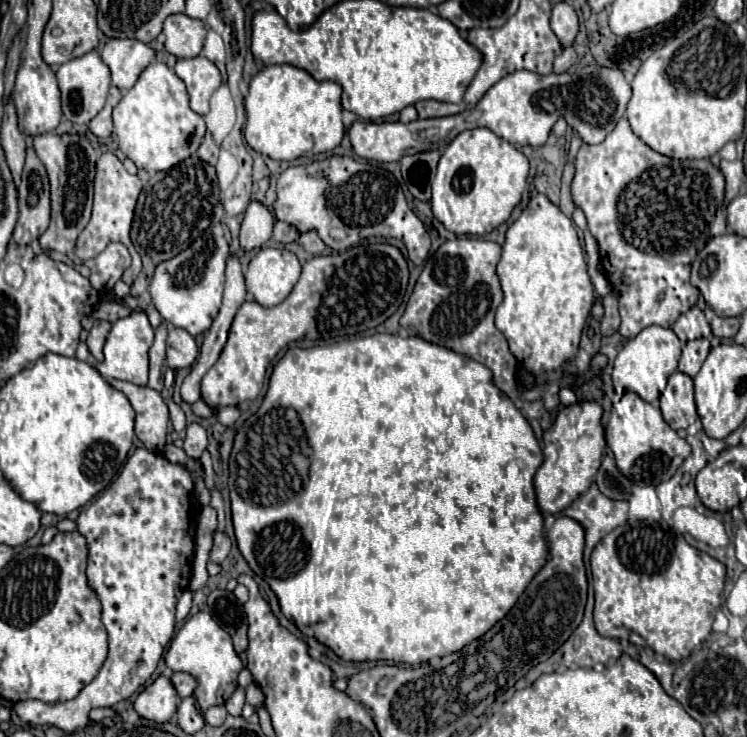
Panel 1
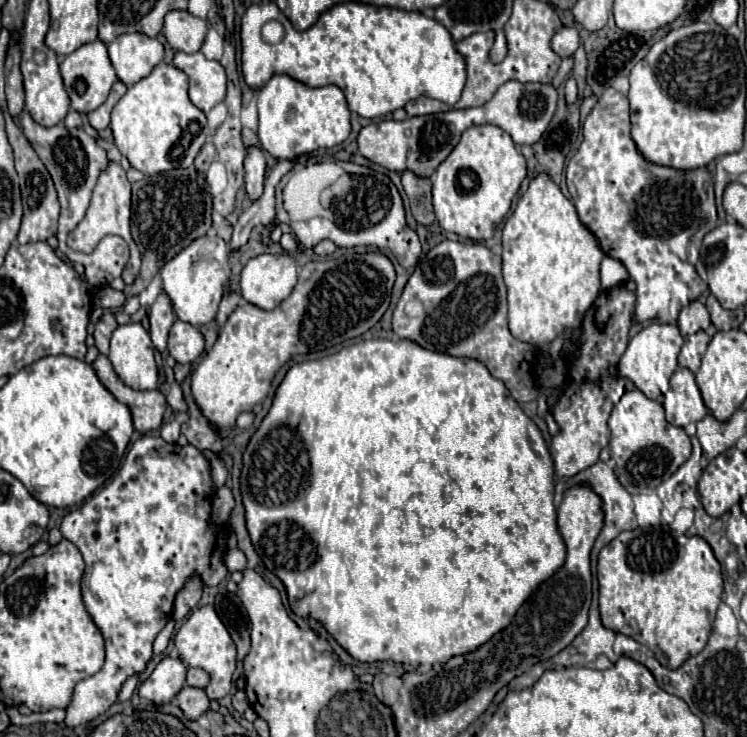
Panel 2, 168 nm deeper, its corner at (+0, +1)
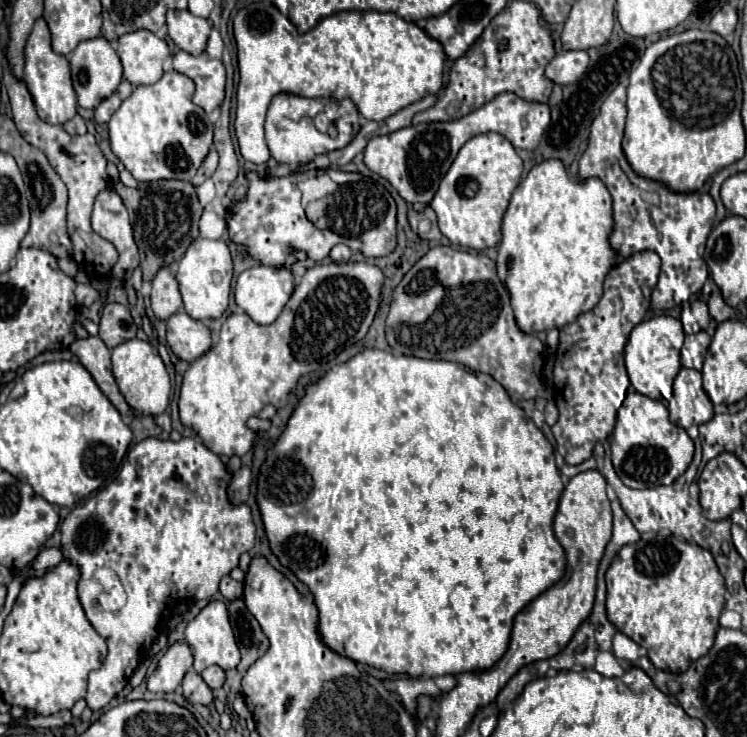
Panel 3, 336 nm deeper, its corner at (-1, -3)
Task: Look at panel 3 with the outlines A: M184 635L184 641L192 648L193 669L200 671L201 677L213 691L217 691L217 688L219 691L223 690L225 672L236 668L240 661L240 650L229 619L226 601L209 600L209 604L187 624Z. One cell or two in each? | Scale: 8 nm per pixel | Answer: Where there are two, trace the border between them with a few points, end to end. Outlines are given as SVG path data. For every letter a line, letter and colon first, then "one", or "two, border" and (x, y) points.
A: two, border (226, 670), (214, 664), (200, 671)

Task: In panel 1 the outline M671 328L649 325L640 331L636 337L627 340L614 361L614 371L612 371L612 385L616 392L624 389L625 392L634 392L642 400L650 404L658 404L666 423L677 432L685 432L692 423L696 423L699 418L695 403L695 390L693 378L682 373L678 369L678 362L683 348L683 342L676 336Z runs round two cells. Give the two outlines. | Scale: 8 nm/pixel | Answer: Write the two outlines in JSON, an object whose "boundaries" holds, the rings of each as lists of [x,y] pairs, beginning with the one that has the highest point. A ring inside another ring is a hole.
{"boundaries":[[[[649,325],[640,331],[636,337],[627,340],[614,361],[614,371],[612,371],[612,385],[616,392],[624,389],[625,392],[634,392],[642,398],[642,400],[650,404],[658,404],[659,398],[664,392],[667,385],[667,380],[672,373],[678,369],[678,362],[683,348],[683,342],[676,336],[676,333],[671,328]]],[[[679,370],[672,373],[658,405],[666,423],[677,432],[685,432],[699,418],[693,378]]]]}

